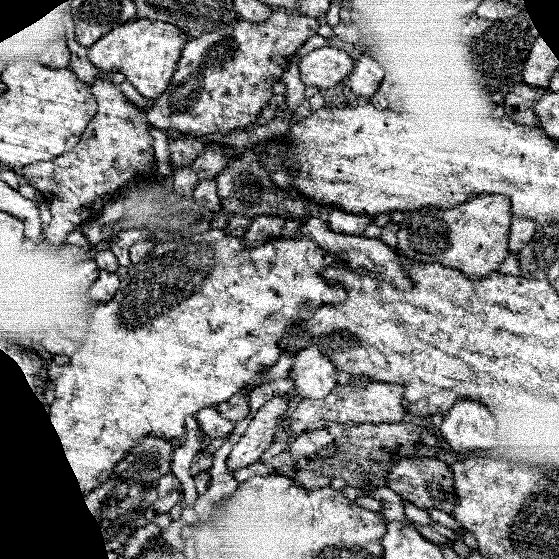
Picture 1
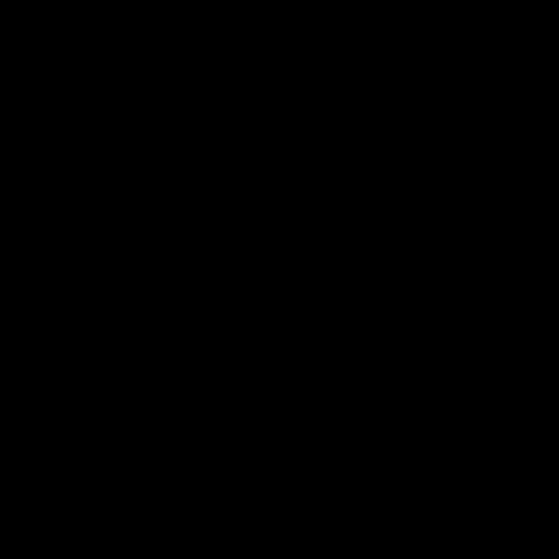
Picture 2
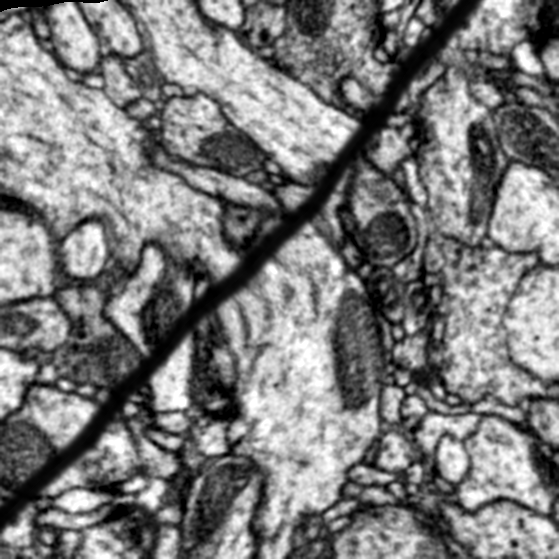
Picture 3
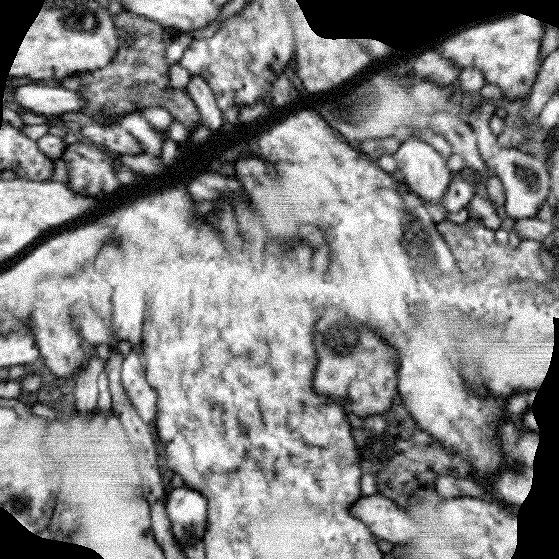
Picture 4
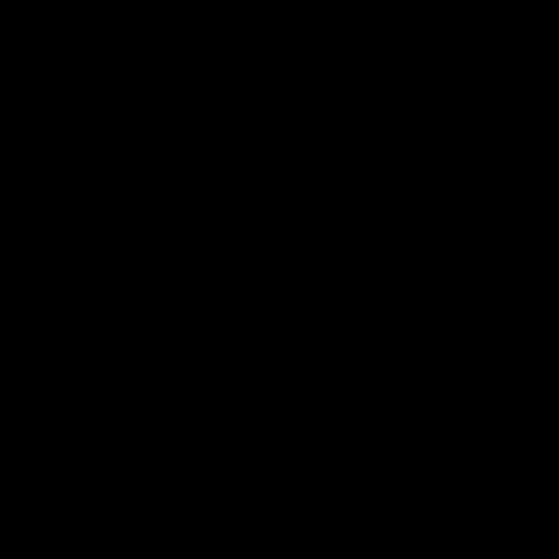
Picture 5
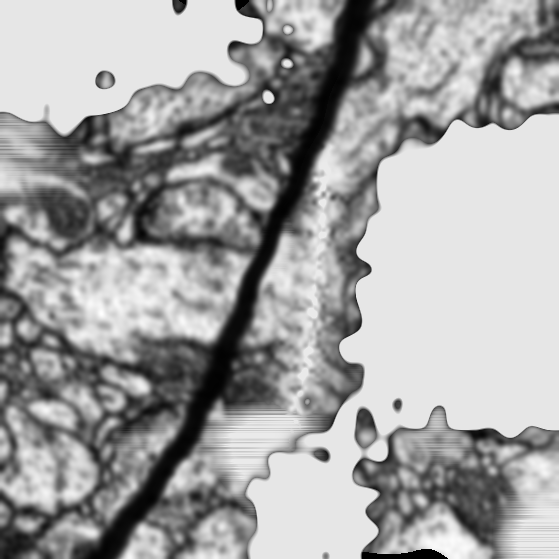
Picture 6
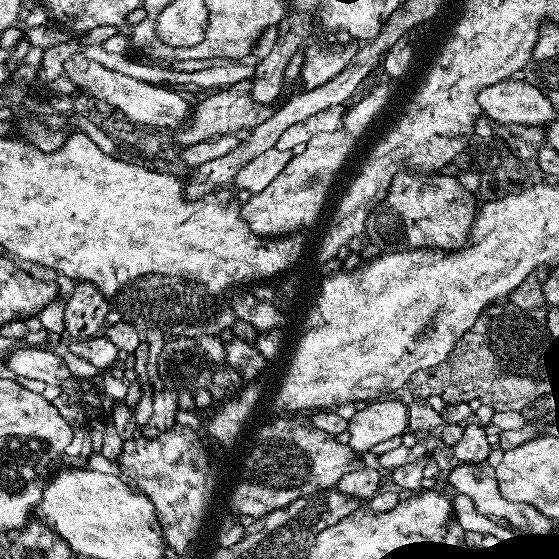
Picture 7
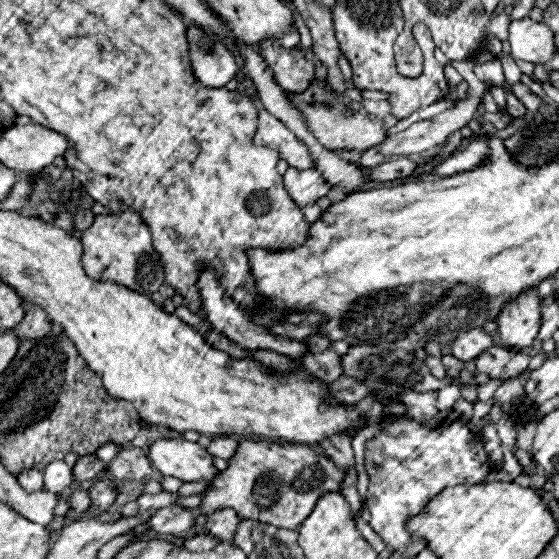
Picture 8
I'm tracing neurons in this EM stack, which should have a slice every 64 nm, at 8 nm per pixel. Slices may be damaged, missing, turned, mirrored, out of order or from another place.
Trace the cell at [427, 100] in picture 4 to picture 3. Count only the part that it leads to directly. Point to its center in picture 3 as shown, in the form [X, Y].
[489, 93]

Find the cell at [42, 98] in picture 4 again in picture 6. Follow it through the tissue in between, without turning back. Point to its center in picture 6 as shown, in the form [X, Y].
[61, 415]

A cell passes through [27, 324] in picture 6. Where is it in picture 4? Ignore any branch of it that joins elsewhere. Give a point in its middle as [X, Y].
[52, 144]

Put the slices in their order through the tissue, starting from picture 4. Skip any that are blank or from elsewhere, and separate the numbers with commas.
4, 7, 8, 1, 3, 6

